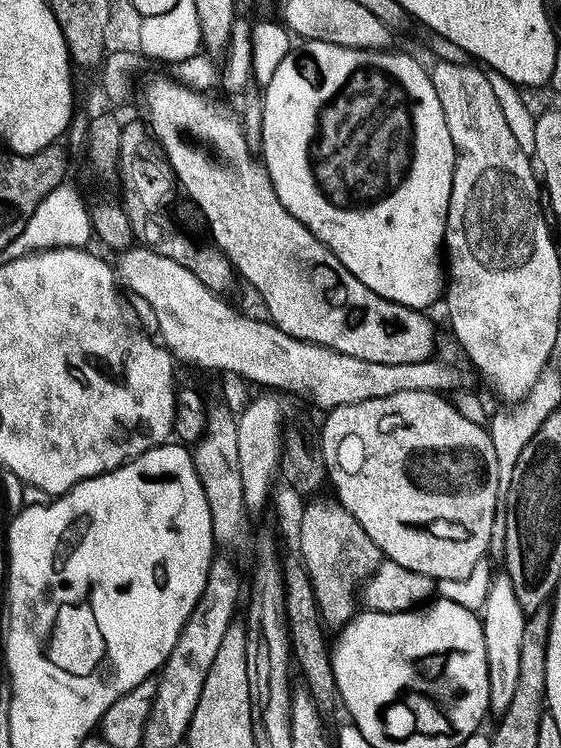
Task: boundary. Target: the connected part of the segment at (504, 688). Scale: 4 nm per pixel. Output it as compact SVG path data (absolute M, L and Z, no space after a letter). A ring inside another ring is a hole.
M493 575L482 609L482 623L486 642L486 666L490 678L488 706L496 714L502 714L508 709L510 700L514 698L514 690L518 687L518 661L522 654L522 630L525 619L526 613L522 606L518 606L518 598L514 598L514 586L508 575Z

